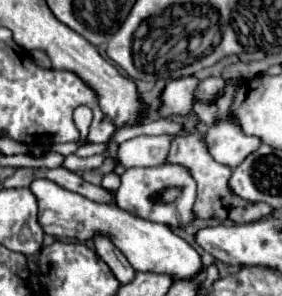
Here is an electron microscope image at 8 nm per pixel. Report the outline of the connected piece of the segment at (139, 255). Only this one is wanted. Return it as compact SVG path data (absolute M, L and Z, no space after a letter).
M34 179L30 183L30 191L38 201L38 223L44 233L52 237L76 239L76 241L90 241L94 235L108 237L114 247L118 247L130 265L136 271L152 271L152 273L168 273L174 279L190 279L198 269L202 269L200 255L190 247L184 239L174 235L166 225L158 225L140 217L122 211L116 205L102 205L94 203L78 193L62 189L58 183L50 179Z

